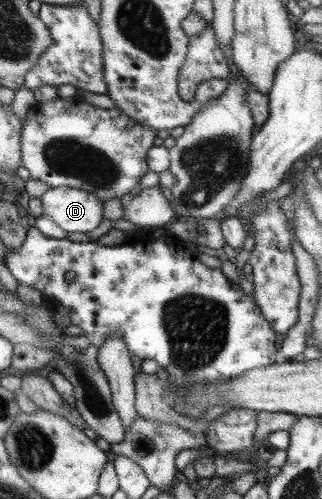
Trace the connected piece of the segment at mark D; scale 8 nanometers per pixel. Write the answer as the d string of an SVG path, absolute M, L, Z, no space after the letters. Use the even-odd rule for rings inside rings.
M59 186L49 188L39 199L42 215L64 232L89 233L102 222L102 202L88 191Z

